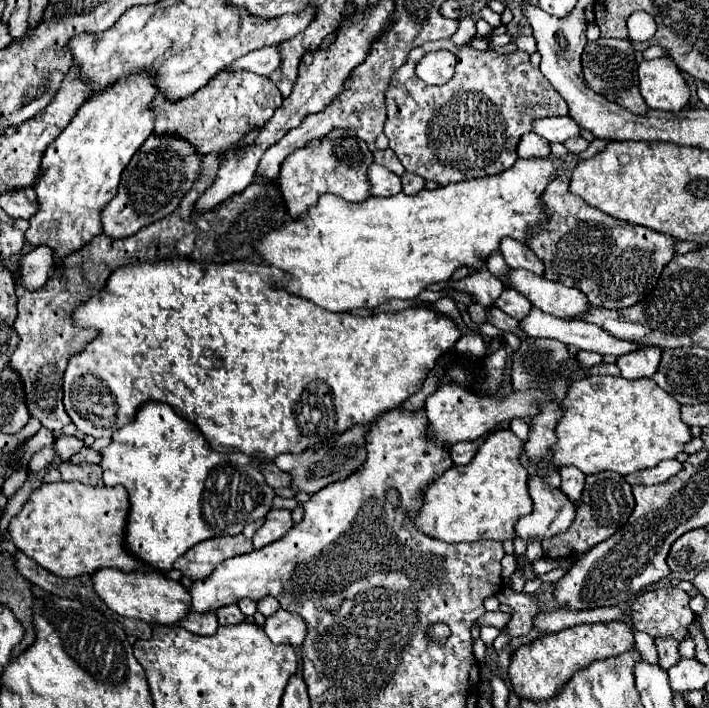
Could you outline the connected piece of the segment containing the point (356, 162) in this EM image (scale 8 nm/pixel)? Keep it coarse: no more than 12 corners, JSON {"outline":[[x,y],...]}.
{"outline":[[333,130],[281,164],[289,216],[331,192],[371,196],[373,154],[349,130]]}

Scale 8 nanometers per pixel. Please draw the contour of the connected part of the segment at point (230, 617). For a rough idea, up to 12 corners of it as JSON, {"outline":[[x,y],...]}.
{"outline":[[237,604],[223,606],[217,612],[221,626],[245,620]]}

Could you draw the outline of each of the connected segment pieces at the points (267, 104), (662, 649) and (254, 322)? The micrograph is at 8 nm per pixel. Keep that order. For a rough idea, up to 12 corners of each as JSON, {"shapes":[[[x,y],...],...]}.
{"shapes":[[[219,72],[179,102],[157,94],[153,134],[223,152],[281,106],[277,86]],[[655,638],[659,666],[671,668],[679,656],[675,638]],[[117,268],[63,404],[169,404],[273,460],[419,392],[449,314],[329,312],[279,268]]]}

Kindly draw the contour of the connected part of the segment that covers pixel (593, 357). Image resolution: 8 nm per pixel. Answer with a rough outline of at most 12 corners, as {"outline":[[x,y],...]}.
{"outline":[[581,350],[577,358],[584,368],[601,363],[603,356]]}

